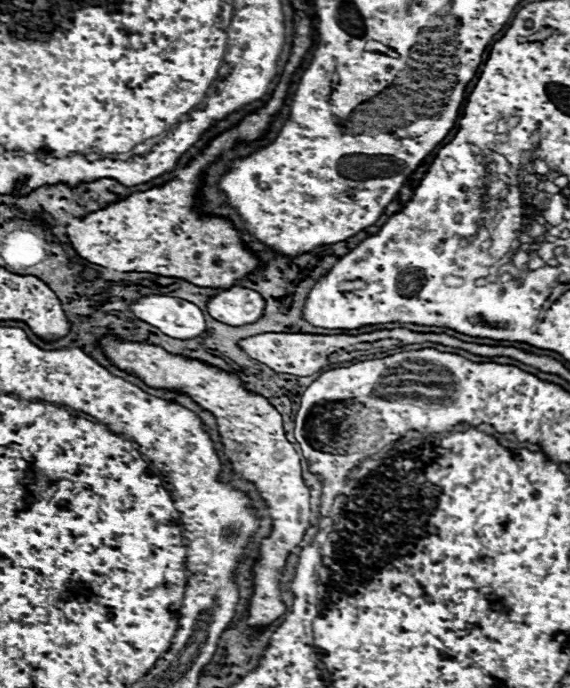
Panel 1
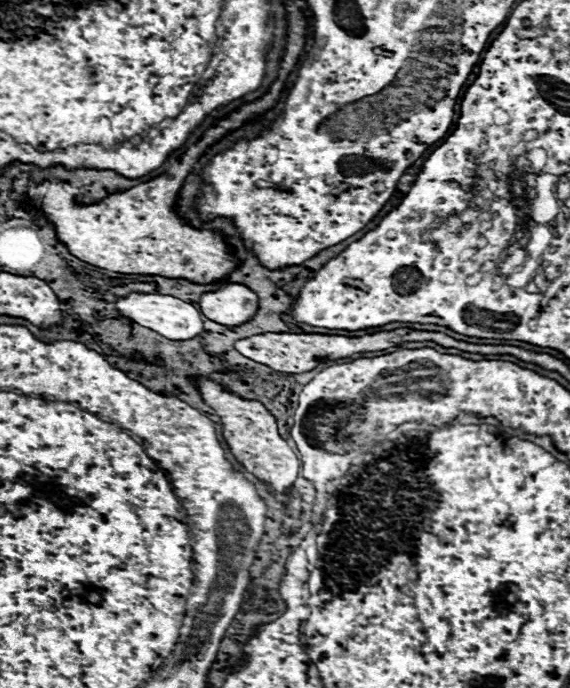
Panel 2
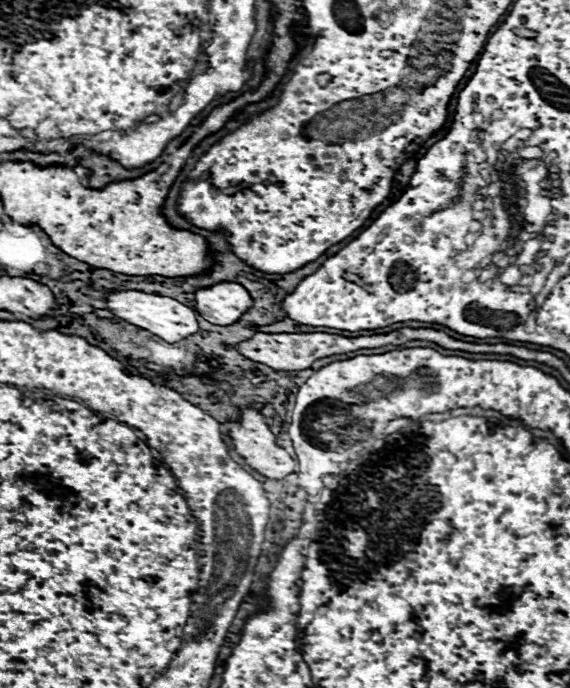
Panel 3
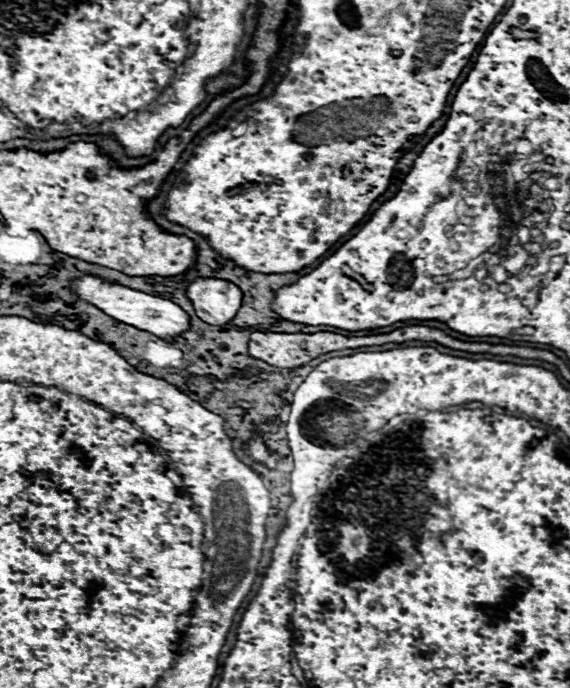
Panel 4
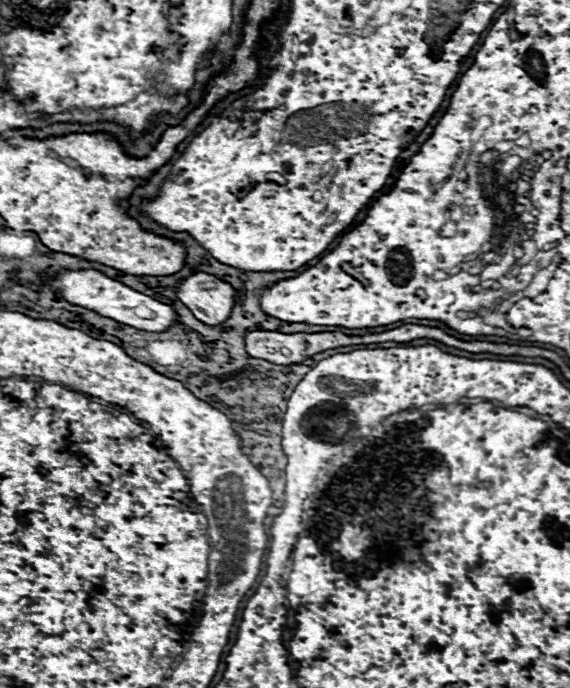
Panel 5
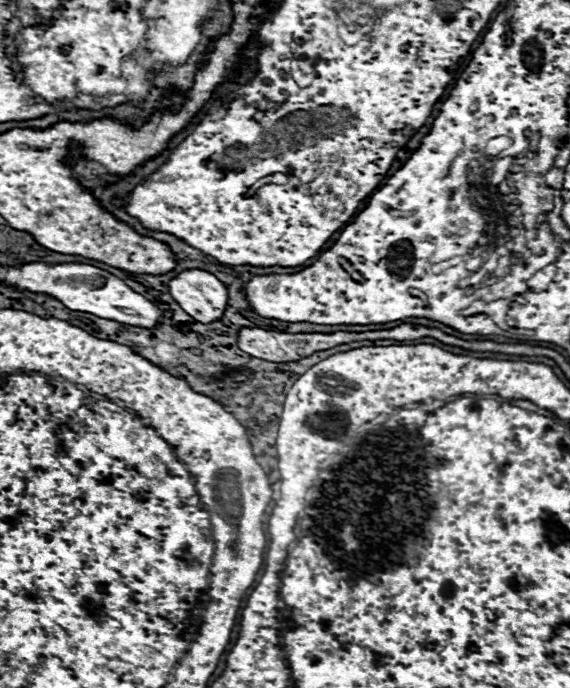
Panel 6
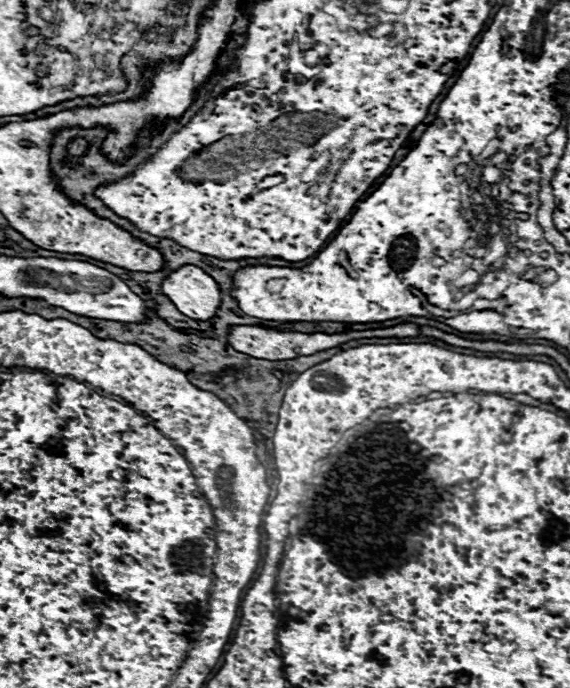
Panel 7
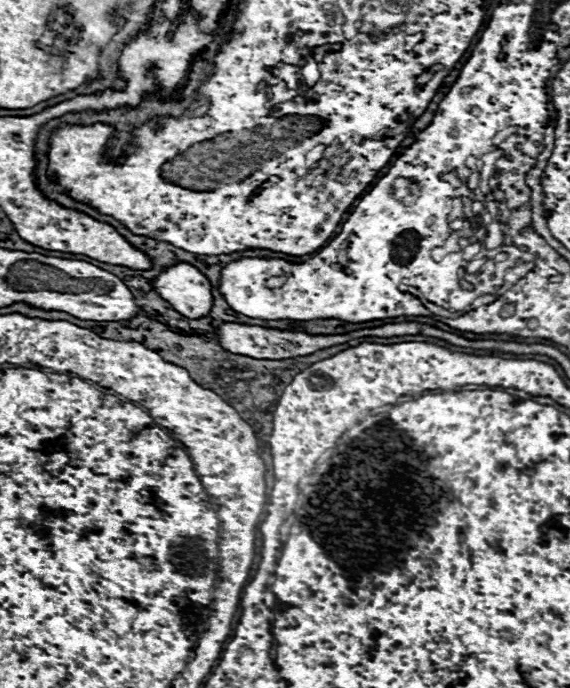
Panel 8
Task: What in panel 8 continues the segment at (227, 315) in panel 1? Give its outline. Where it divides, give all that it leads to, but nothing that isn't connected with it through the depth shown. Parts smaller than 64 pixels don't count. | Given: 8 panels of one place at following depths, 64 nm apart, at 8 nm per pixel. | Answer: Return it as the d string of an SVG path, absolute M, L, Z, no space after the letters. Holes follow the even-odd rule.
M188 262L166 268L152 286L176 312L190 320L204 318L212 310L214 296L210 280Z

